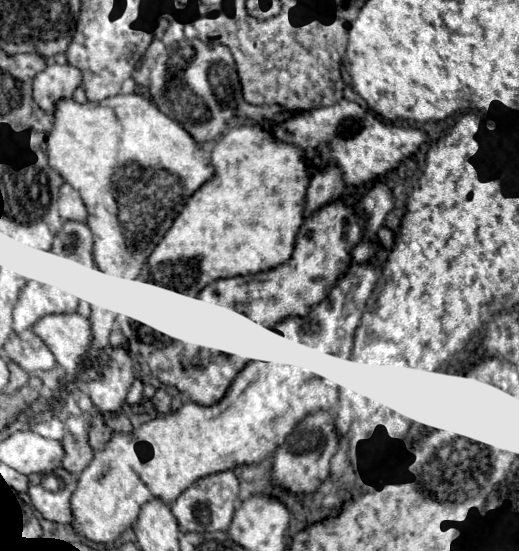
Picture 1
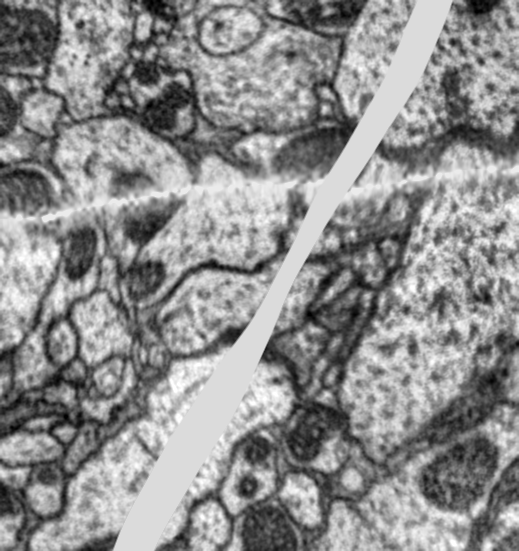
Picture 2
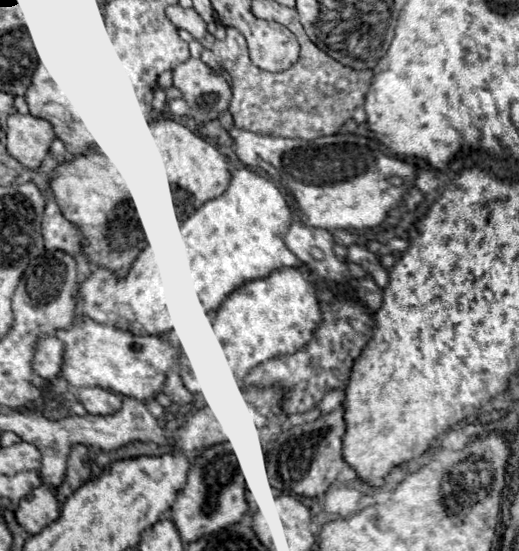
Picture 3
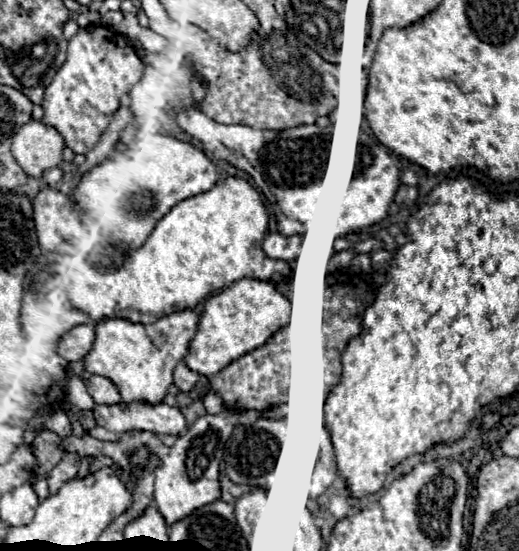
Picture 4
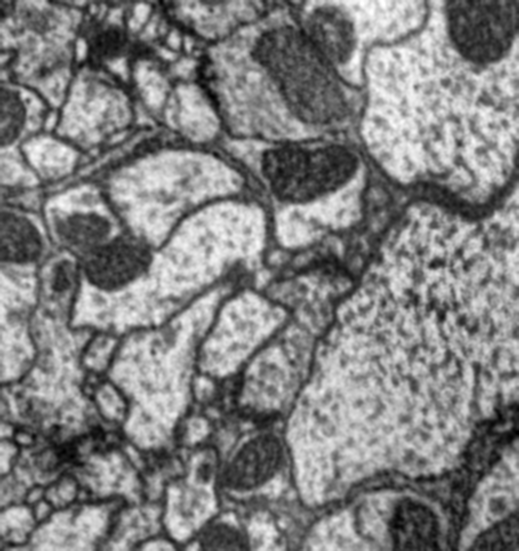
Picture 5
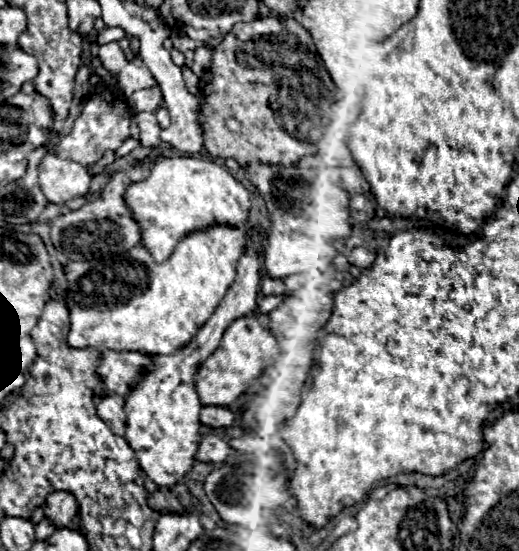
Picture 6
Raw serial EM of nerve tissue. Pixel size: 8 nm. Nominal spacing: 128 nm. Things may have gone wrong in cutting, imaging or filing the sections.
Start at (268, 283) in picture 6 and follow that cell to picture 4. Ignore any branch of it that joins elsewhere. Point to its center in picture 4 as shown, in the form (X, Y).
(286, 249)

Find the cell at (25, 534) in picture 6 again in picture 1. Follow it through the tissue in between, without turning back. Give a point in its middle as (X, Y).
(57, 507)

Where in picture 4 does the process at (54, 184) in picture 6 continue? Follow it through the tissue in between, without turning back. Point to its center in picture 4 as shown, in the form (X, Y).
(37, 149)

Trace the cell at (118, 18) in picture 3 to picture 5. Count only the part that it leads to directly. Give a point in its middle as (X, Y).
(97, 109)

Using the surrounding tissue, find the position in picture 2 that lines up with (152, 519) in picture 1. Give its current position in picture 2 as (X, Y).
(204, 503)

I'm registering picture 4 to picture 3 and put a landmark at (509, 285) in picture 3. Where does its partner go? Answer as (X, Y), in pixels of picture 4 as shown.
(508, 275)

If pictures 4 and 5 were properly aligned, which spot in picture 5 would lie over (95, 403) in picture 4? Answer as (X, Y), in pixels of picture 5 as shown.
(103, 409)

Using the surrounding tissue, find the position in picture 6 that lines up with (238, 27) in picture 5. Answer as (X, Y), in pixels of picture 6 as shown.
(235, 27)

